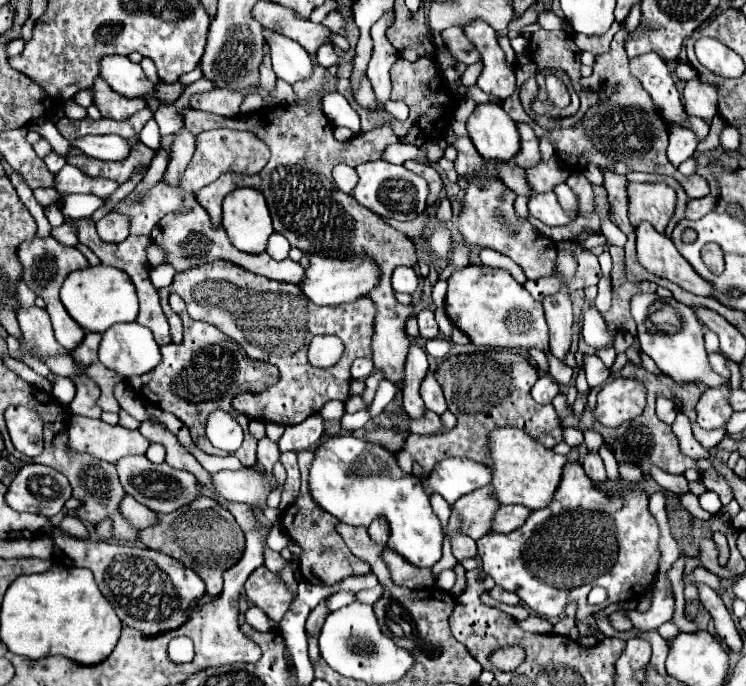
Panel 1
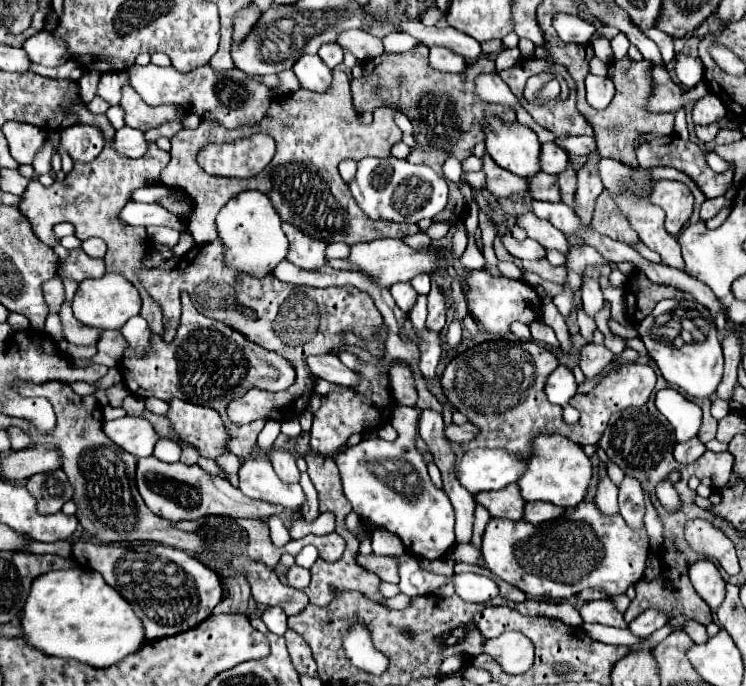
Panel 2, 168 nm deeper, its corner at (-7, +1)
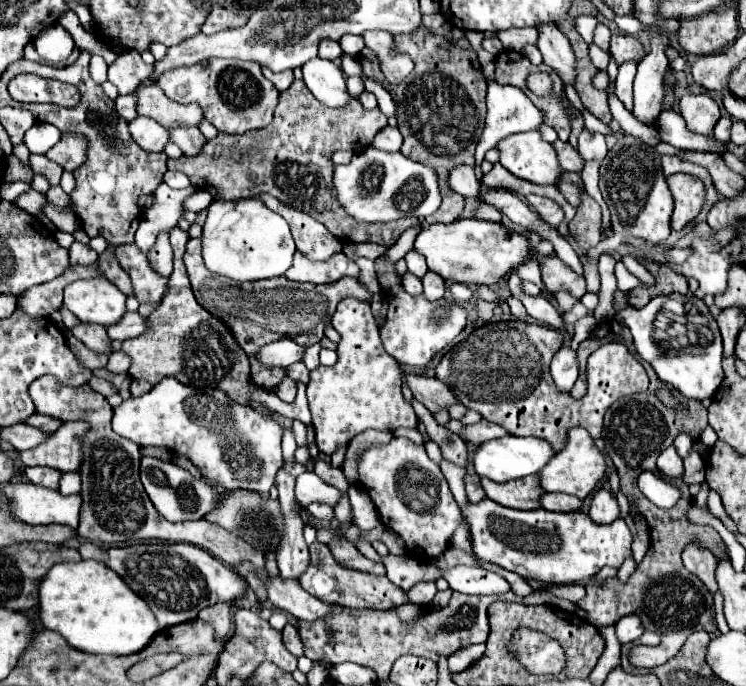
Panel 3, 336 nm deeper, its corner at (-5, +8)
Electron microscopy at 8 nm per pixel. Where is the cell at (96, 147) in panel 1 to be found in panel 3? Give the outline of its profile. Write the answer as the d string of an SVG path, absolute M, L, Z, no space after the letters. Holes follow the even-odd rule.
M139 116L129 122L129 132L133 140L145 150L145 152L161 152L165 144L169 142L169 130L153 122L153 118Z

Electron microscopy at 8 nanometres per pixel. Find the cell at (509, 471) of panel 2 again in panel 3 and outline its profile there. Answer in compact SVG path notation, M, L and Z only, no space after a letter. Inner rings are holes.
M503 436L495 440L487 440L477 446L473 452L473 468L477 476L485 476L493 482L509 482L517 480L529 474L537 474L553 456L555 452L551 450L549 442L539 440L539 438L517 438L517 436Z

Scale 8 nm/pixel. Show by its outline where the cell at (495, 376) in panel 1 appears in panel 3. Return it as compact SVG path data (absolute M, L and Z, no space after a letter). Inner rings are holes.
M493 322L475 330L467 340L455 344L435 368L437 378L449 384L455 398L477 410L489 422L503 426L513 436L535 436L547 440L557 452L565 444L565 434L573 426L585 428L593 439L601 436L607 408L629 394L645 392L647 372L624 344L609 342L593 352L587 362L587 394L575 400L557 392L549 374L549 362L561 348L563 334L549 326L525 322Z

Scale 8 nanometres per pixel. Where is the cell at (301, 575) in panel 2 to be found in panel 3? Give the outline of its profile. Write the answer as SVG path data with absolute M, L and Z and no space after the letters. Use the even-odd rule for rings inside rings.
M283 468L277 472L275 486L279 490L283 534L277 546L277 566L283 578L299 578L309 566L309 550L303 540L303 520L297 512L299 502L293 494L295 478Z

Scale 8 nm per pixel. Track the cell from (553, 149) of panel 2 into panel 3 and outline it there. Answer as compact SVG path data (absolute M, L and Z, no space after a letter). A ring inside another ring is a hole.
M557 140L557 142L553 142L553 148L557 150L557 160L559 160L563 170L567 170L567 172L581 172L583 170L581 156L579 156L577 150L571 148L569 142Z

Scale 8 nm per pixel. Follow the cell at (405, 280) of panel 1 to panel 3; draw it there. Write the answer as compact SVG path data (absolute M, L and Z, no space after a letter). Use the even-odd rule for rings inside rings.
M411 250L411 252L405 256L405 262L407 262L407 268L409 268L411 274L415 274L417 278L423 278L423 276L425 276L427 264L425 264L425 258L421 258L421 254L417 254L417 252Z

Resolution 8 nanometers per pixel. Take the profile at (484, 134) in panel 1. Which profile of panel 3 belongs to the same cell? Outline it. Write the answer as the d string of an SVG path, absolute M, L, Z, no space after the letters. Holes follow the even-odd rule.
M537 130L511 134L497 144L497 150L501 166L523 180L555 184L561 174L553 146L545 142Z

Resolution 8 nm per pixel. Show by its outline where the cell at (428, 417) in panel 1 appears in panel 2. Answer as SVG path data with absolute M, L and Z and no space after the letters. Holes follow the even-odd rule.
M451 423L445 427L445 437L453 443L459 443L459 445L473 441L477 435L479 435L479 427L475 427L473 423L465 423L465 425Z

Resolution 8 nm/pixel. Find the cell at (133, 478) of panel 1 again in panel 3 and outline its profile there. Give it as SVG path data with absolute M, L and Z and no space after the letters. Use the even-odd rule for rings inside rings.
M143 456L141 458L141 482L145 486L147 496L151 498L157 512L167 518L169 522L185 522L185 520L201 520L205 514L217 508L223 496L231 494L231 490L219 492L217 486L205 482L205 478L193 478L189 470L173 464L163 462L159 458Z

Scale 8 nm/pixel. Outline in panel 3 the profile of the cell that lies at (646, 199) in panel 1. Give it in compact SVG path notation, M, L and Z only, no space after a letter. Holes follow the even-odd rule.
M689 174L667 176L667 186L675 202L675 210L671 216L671 228L681 230L687 222L691 222L699 214L703 206L703 198L705 198L705 188L701 180Z

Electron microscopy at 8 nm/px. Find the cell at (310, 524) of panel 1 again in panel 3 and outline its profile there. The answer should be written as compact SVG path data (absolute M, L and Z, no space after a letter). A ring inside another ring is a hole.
M315 541L309 546L310 564L305 574L299 578L299 584L315 598L327 604L343 604L353 608L375 608L375 610L387 610L397 608L407 602L407 594L401 592L397 586L393 586L387 576L367 574L359 570L351 570L343 564L339 564L326 544Z

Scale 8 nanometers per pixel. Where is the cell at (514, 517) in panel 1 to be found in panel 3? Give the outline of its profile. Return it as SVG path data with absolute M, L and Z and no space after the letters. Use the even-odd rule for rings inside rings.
M543 494L539 498L539 504L543 510L551 512L573 512L581 508L581 500L573 498L571 494Z

